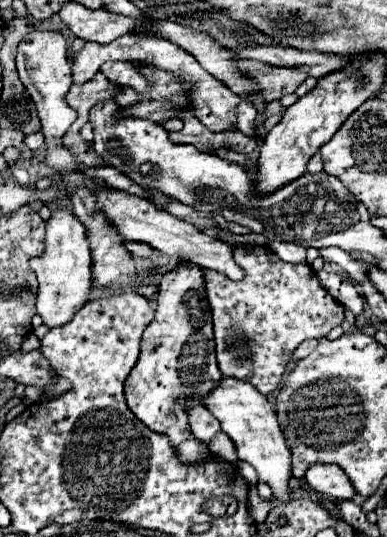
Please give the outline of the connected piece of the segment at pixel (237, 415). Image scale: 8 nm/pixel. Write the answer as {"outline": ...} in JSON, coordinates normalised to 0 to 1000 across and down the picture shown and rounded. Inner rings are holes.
{"outline":[[[574,702],[568,717],[537,736],[537,747],[527,754],[568,784],[574,803],[605,821],[615,855],[641,858],[661,873],[667,899],[687,899],[703,911],[703,926],[718,937],[744,937],[755,918],[744,903],[755,888],[755,851],[734,806],[718,791],[713,765],[693,750],[693,743],[672,728],[661,728],[656,717],[636,709],[615,709],[605,702]]]}

